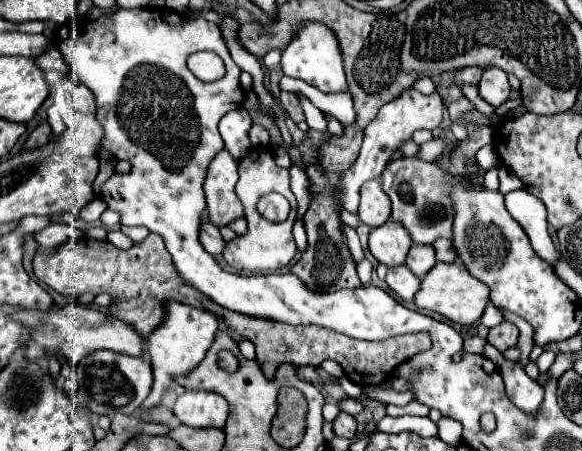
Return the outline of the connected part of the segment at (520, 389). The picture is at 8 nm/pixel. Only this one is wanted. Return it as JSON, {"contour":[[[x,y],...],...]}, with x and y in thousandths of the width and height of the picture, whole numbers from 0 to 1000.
{"contour":[[[842,761],[832,765],[828,787],[838,792],[856,814],[856,823],[866,840],[866,854],[869,854],[873,885],[904,920],[921,916],[928,907],[928,894],[935,889],[935,863],[900,827],[900,814],[893,814],[890,805],[869,800],[863,792],[863,783],[852,769],[845,769]]]}

